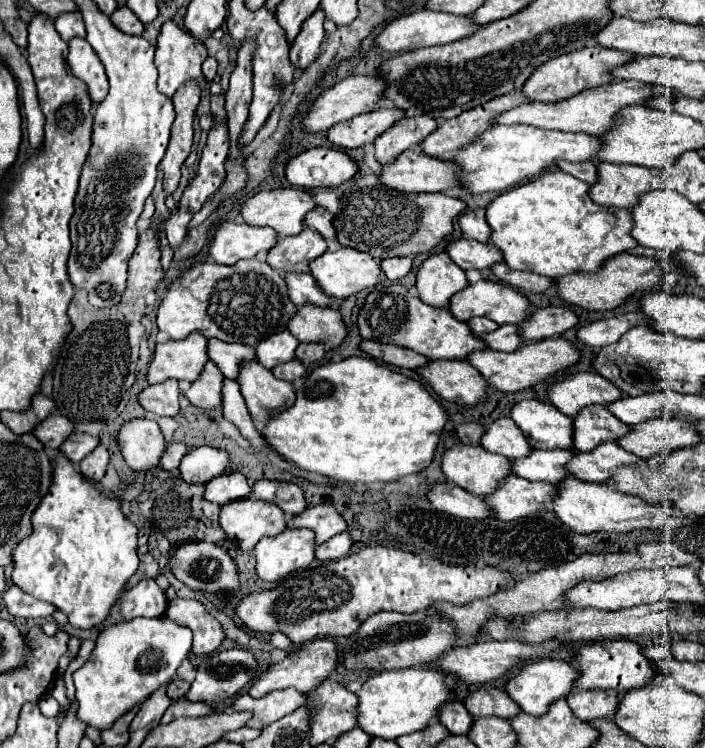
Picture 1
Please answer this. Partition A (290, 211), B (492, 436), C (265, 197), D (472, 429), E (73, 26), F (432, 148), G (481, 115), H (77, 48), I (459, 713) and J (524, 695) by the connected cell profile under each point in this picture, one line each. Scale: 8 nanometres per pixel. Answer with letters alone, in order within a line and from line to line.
A C
B
D
E
F G
H
I
J

